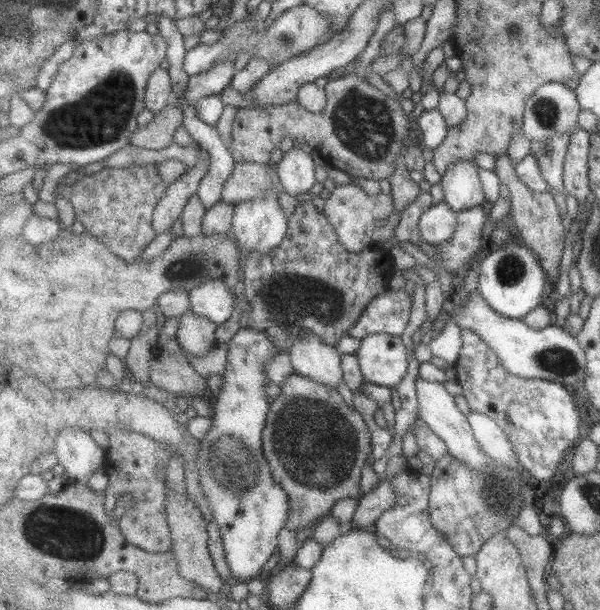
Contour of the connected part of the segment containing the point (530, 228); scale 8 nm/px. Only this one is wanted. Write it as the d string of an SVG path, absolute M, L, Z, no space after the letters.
M507 154L505 156L495 156L494 158L496 172L510 192L510 200L512 201L511 217L517 226L516 229L519 231L524 245L532 249L533 253L536 253L548 274L549 284L559 281L567 229L563 225L563 217L561 217L557 200L551 192L538 192L523 183L516 172L515 163Z

